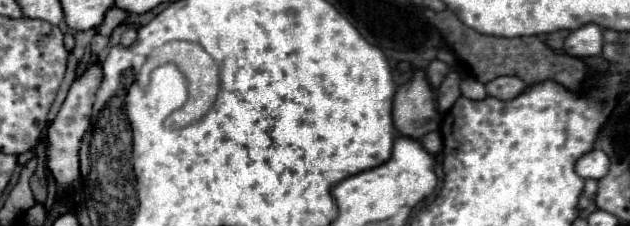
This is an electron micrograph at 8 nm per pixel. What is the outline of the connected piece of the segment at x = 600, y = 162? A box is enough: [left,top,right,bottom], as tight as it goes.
[576,149,610,179]

